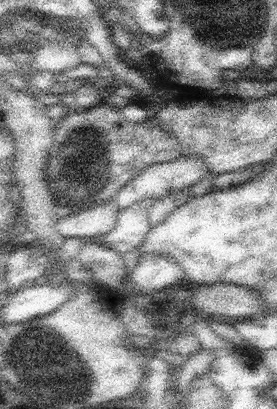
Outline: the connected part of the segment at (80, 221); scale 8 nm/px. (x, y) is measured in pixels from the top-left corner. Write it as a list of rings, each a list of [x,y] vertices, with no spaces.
[[[113,198],[107,203],[98,203],[59,219],[56,227],[65,238],[97,239],[109,233],[116,226],[119,212],[118,201]]]

